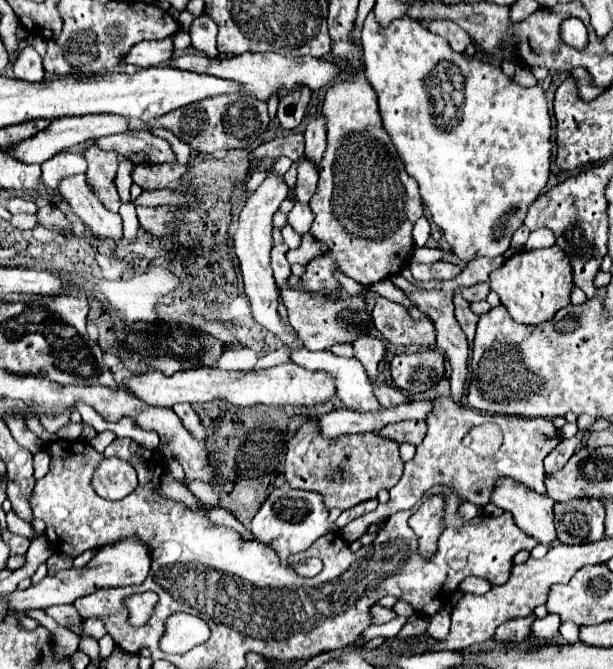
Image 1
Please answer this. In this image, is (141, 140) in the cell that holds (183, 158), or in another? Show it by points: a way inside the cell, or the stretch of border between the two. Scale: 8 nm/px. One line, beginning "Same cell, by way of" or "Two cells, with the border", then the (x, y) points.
Two cells, with the border (149, 129), (152, 135), (156, 135), (156, 137), (161, 137), (162, 139), (165, 139), (170, 143), (170, 146), (176, 155), (176, 162)

